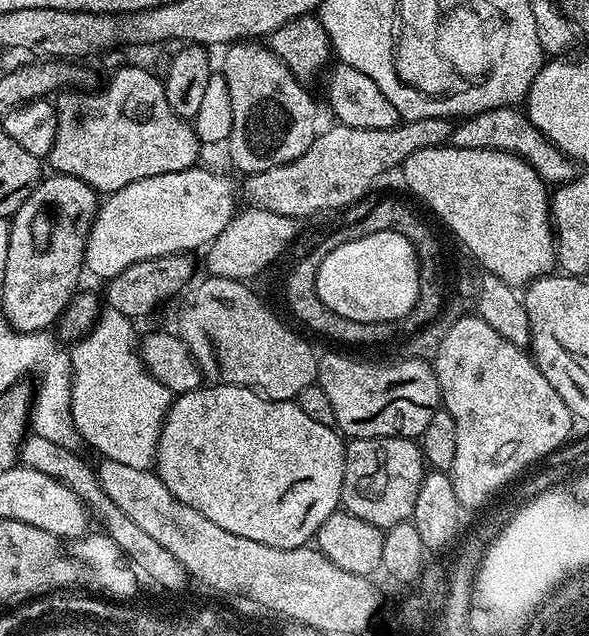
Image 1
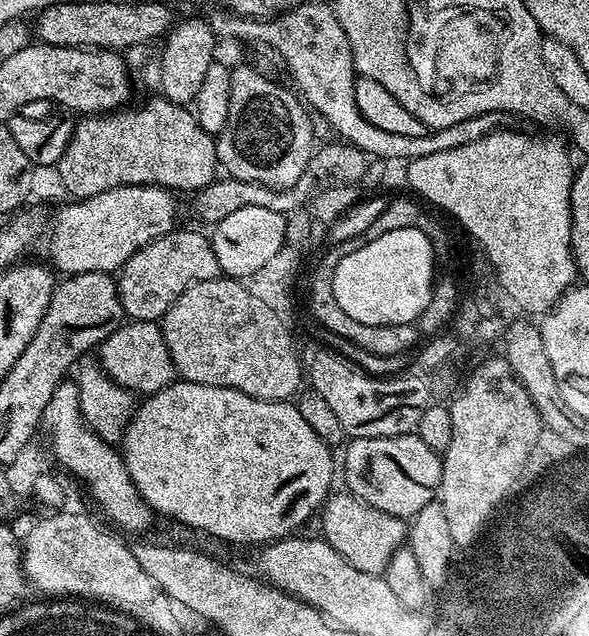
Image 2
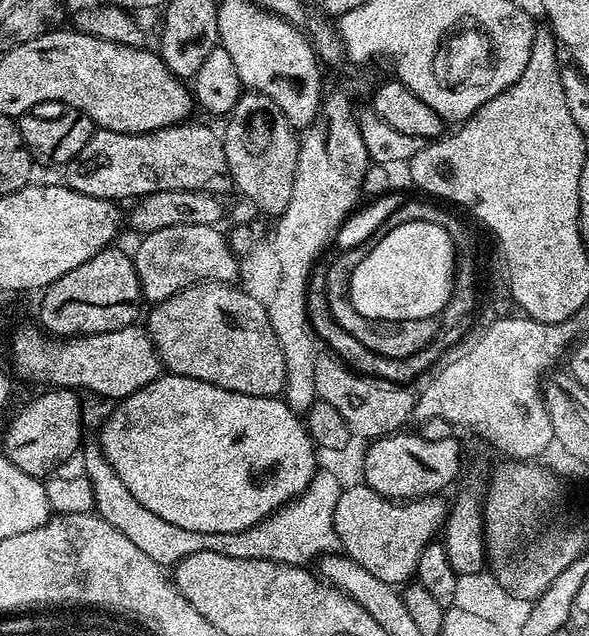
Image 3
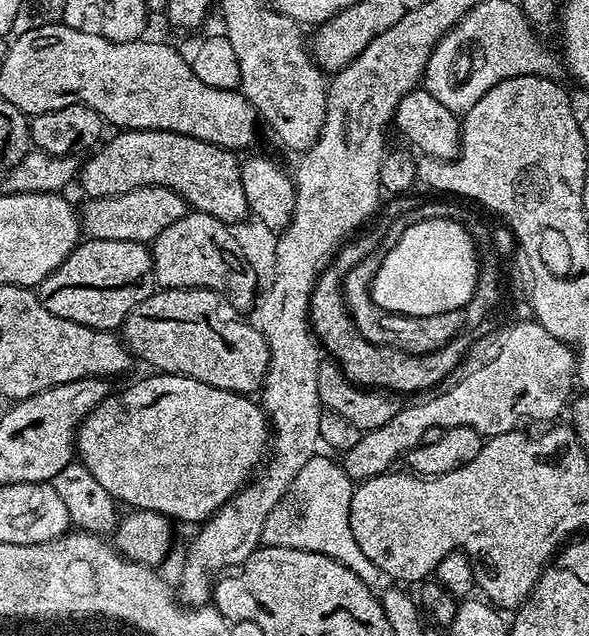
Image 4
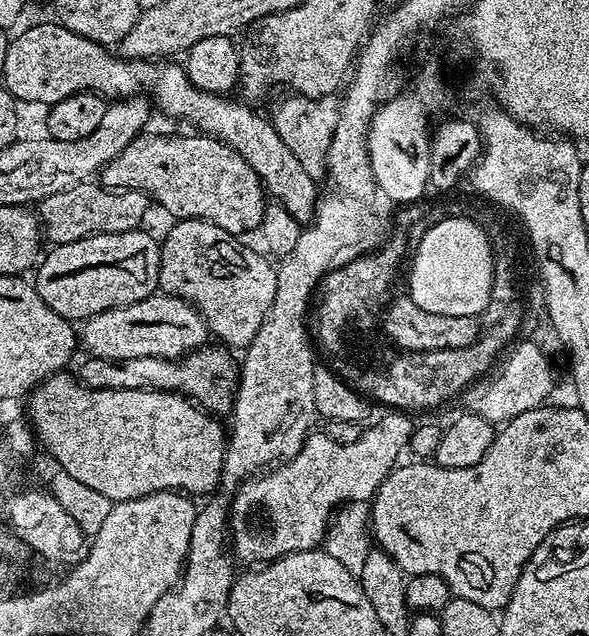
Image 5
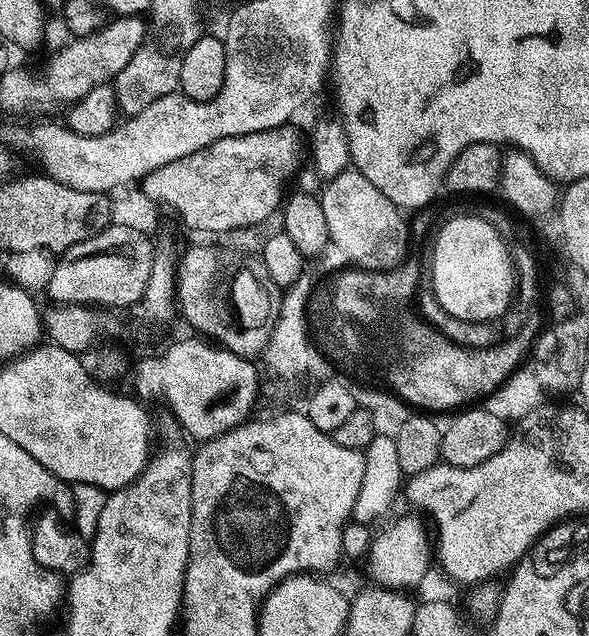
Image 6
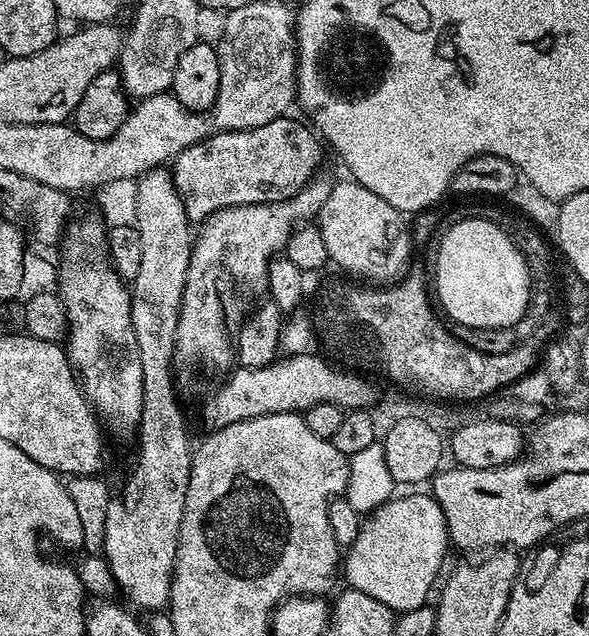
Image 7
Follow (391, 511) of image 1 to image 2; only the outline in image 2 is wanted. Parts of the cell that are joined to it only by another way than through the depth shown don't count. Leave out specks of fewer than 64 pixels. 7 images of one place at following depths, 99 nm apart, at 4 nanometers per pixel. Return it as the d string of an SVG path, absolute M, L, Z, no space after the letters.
M419 436L349 439L344 450L342 480L344 476L347 491L362 502L391 516L411 518L437 499L444 461L441 453L430 450Z

